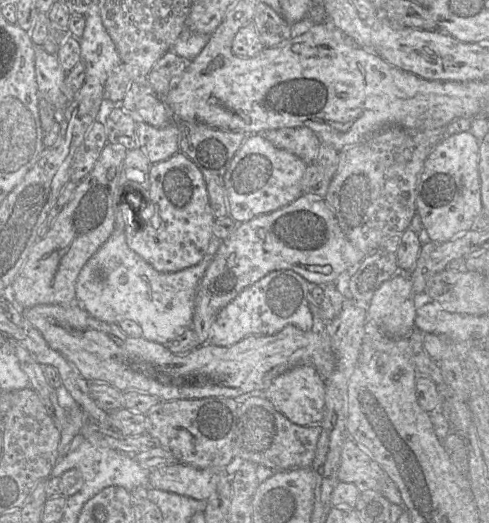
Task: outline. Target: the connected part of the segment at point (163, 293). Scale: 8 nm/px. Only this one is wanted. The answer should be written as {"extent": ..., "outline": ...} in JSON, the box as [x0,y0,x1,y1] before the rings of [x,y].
{"extent":[75,229,221,345],"outline":[[[114,229],[108,240],[81,269],[76,281],[75,303],[79,303],[89,315],[102,322],[118,324],[125,319],[133,320],[141,327],[143,338],[166,345],[186,329],[191,328],[199,282],[221,242],[221,239],[213,236],[204,258],[198,264],[173,273],[162,273],[155,270],[128,247],[125,231]]]}

